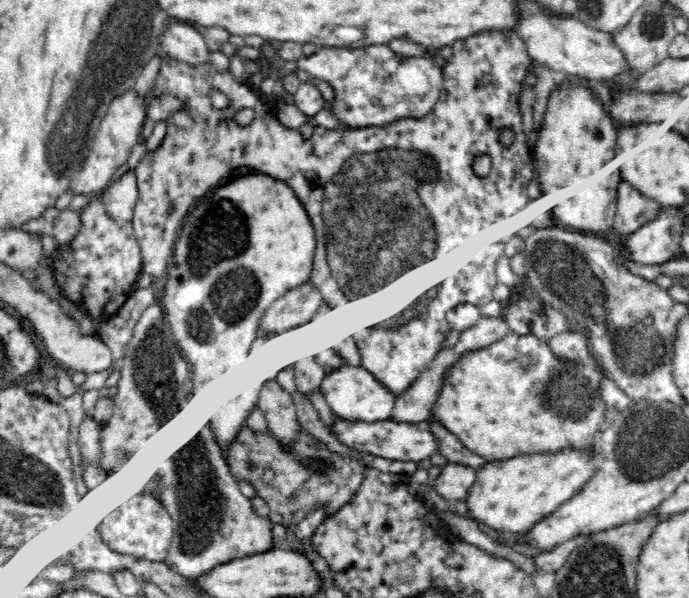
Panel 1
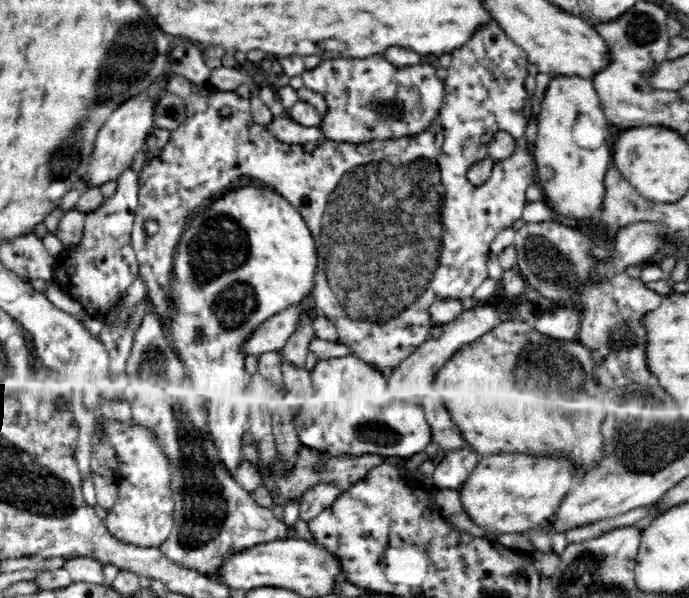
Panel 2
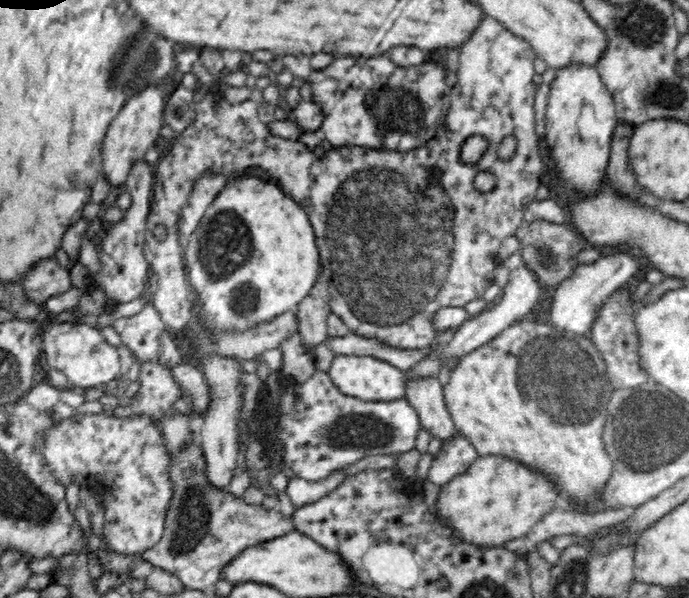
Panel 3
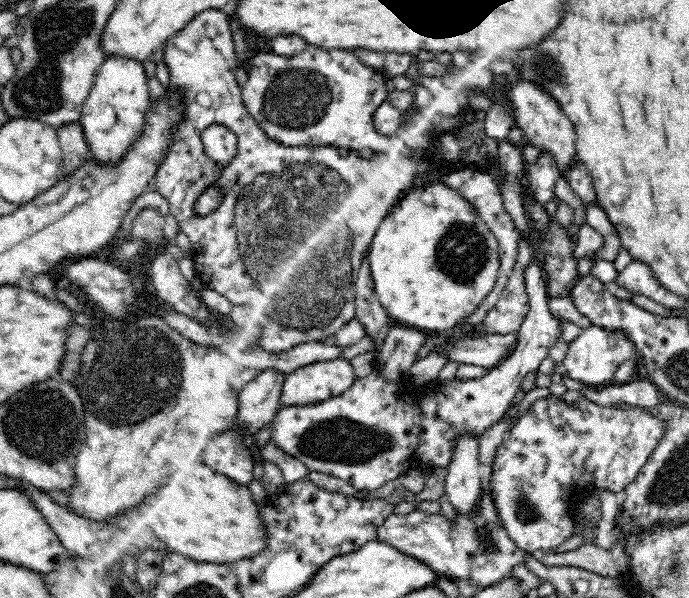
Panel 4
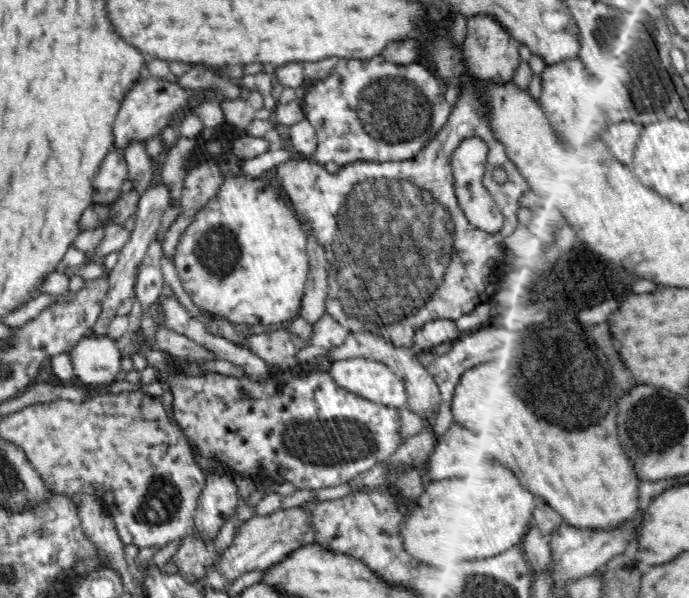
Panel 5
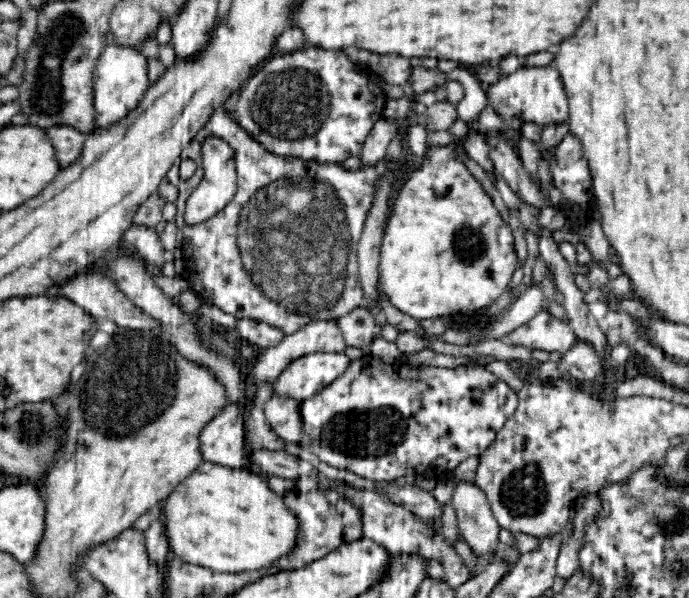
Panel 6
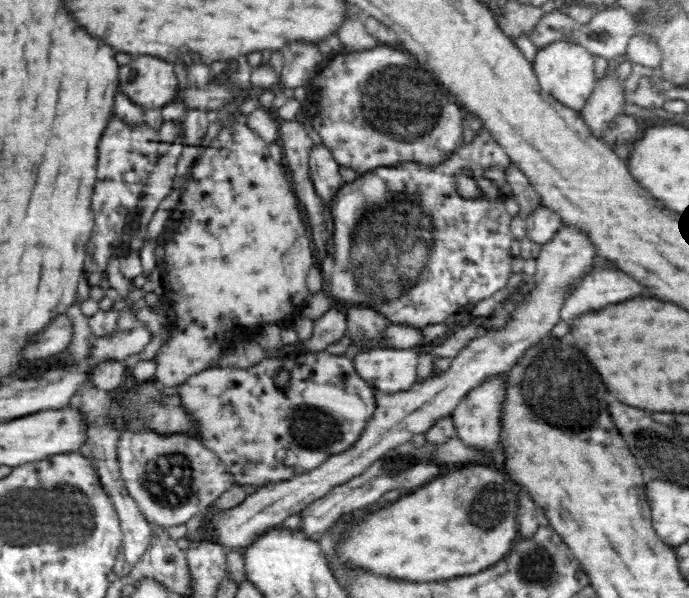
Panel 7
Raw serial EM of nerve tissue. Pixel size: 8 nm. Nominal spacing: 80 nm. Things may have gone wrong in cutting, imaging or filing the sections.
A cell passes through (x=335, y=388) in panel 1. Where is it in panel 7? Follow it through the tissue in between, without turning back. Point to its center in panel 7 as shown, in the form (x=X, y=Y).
(x=390, y=370)

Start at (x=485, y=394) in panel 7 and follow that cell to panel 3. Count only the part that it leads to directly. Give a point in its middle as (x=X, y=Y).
(x=456, y=456)

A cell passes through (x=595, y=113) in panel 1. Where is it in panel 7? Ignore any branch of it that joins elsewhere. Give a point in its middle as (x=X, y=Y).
(x=565, y=70)

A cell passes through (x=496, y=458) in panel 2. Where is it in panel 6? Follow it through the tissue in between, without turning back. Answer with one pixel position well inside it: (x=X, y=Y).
(x=224, y=520)

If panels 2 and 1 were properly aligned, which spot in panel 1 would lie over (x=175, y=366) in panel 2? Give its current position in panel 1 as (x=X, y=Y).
(x=176, y=358)

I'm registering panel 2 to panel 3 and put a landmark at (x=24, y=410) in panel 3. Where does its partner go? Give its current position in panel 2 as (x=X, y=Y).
(x=33, y=399)

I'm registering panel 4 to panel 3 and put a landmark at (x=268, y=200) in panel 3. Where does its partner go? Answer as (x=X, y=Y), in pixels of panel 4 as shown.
(x=414, y=212)

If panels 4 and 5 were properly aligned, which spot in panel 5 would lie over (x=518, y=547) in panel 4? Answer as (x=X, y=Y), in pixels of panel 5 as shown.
(x=164, y=548)

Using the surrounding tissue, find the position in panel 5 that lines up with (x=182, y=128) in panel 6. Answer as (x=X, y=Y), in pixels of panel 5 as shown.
(x=504, y=134)

